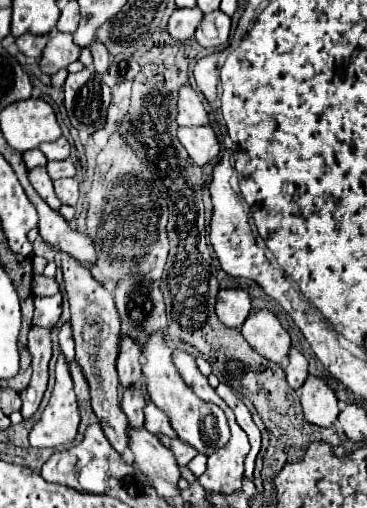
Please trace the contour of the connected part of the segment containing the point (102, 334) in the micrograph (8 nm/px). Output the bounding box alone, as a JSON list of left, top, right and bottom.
[60,257,128,455]

